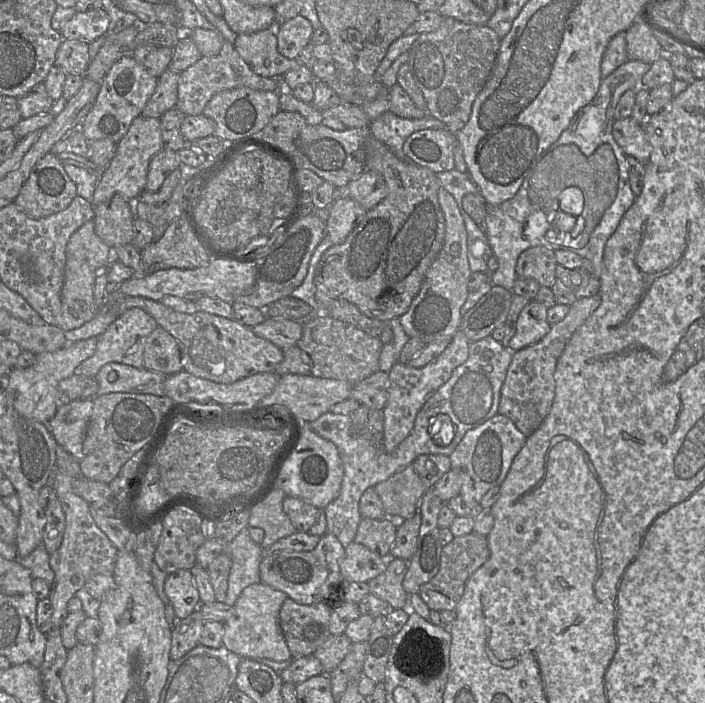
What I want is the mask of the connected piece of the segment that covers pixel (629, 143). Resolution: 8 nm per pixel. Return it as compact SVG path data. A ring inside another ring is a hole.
M632 117L615 120L612 134L627 156L633 156L642 164L646 164L651 155L649 144L644 131L644 125Z

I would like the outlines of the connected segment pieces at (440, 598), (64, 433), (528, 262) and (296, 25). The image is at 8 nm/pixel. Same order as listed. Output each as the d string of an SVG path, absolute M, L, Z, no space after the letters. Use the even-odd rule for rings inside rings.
M471 532L454 537L451 542L443 546L440 568L437 574L426 584L422 585L419 595L431 610L455 610L464 593L470 576L478 570L490 556L487 536Z
M76 399L58 407L48 422L48 428L58 445L79 462L83 458L83 440L92 408L92 399Z
M544 246L524 250L516 264L517 277L536 280L541 286L552 287L556 280L555 252Z
M301 14L276 24L278 51L288 59L298 59L302 49L311 43L313 27L311 22Z

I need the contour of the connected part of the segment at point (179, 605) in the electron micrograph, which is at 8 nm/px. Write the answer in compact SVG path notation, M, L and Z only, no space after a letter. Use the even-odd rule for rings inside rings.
M180 569L168 574L164 582L164 592L179 620L189 616L201 604L190 570Z

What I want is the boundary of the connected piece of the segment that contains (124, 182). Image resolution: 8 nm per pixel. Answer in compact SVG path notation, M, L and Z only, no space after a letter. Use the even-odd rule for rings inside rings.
M143 115L135 118L127 133L117 143L114 157L103 170L93 195L92 205L98 206L109 201L113 196L120 195L134 202L146 190L147 174L152 158L163 149L161 120Z

